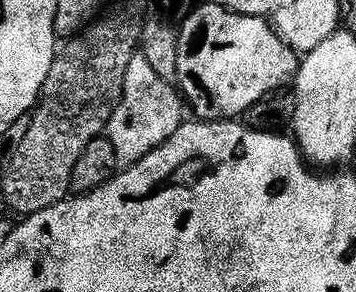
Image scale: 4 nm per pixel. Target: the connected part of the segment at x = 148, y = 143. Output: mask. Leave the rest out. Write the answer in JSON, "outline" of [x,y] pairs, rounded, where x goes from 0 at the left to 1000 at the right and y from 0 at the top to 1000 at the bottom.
{"outline":[[[399,188],[374,195],[357,226],[357,271],[346,271],[340,346],[312,394],[301,445],[331,555],[351,572],[376,565],[382,551],[435,517],[435,503],[469,490],[469,476],[480,476],[480,462],[492,462],[492,449],[503,449],[503,435],[522,411],[525,387],[517,384],[522,377],[500,308],[447,267]]]}

